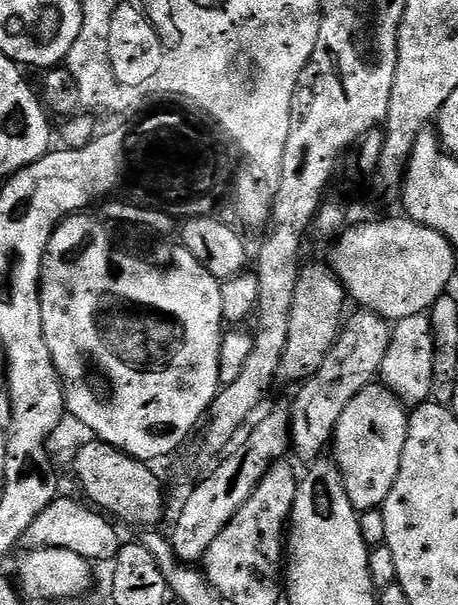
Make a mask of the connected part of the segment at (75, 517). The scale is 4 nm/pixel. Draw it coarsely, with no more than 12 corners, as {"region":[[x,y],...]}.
{"region":[[57,497],[22,546],[112,562],[122,538],[104,514]]}

